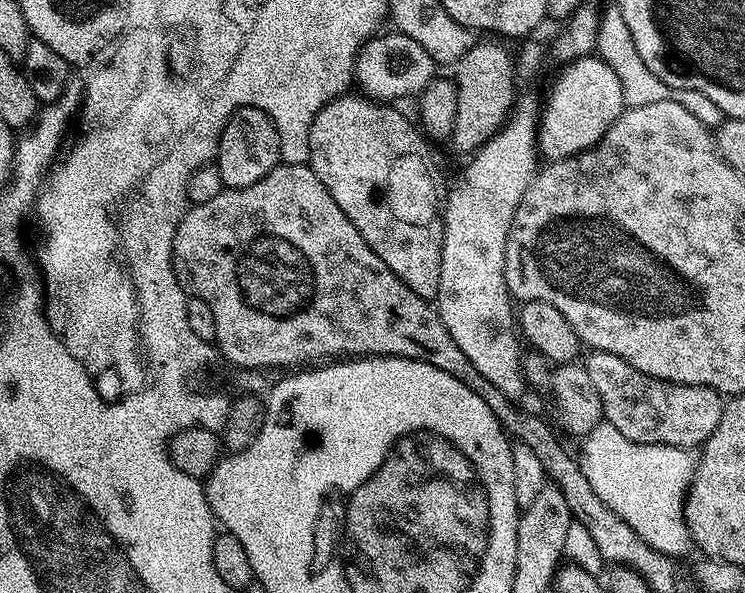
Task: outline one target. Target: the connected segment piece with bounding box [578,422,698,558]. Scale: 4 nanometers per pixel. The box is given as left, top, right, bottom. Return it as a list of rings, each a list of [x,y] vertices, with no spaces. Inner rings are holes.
[[[606,422],[594,426],[594,430],[583,437],[581,444],[584,445],[580,448],[578,463],[582,474],[586,474],[590,490],[594,490],[594,494],[598,494],[602,502],[606,502],[608,509],[614,510],[648,546],[664,556],[681,558],[688,548],[691,549],[691,536],[685,526],[684,497],[688,495],[688,487],[696,473],[698,456],[693,449],[634,442]]]

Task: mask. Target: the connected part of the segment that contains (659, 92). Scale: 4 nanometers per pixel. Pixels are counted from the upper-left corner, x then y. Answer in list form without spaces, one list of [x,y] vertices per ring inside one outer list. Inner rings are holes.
[[[610,4],[606,10],[601,11],[599,32],[596,35],[596,52],[617,75],[618,82],[622,85],[625,107],[650,106],[651,103],[664,101],[678,102],[710,130],[718,128],[726,118],[721,108],[715,106],[706,94],[701,94],[698,90],[678,90],[650,72],[650,68],[646,66],[642,58],[639,58],[637,47],[634,46],[634,38],[630,35],[630,28],[626,26],[622,12],[615,4]]]

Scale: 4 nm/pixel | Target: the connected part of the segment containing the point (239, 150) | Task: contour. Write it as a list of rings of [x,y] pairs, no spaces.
[[[240,108],[224,123],[220,132],[220,145],[216,151],[214,166],[220,171],[225,188],[254,186],[270,170],[281,163],[280,139],[274,122],[257,108]]]

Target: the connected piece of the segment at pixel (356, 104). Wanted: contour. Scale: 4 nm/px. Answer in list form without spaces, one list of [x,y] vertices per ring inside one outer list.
[[[345,94],[339,96],[337,100],[328,101],[322,111],[314,118],[314,126],[310,126],[310,158],[308,159],[308,164],[314,170],[314,174],[318,174],[322,186],[326,186],[326,190],[330,190],[330,198],[334,198],[334,202],[338,202],[342,214],[346,214],[346,218],[350,218],[350,222],[354,222],[358,234],[362,234],[362,238],[366,238],[370,250],[374,250],[374,254],[378,254],[378,258],[382,258],[382,262],[386,262],[386,266],[390,266],[390,270],[394,270],[394,274],[398,274],[398,278],[402,278],[402,282],[406,282],[406,286],[410,286],[410,290],[414,290],[414,294],[418,294],[423,300],[431,301],[438,290],[438,274],[442,266],[446,184],[444,188],[444,180],[440,177],[440,168],[436,165],[436,160],[432,157],[431,150],[428,149],[430,147],[429,141],[422,135],[421,129],[413,121],[412,125],[396,109],[399,107],[388,102],[369,100],[363,94],[352,95]]]

